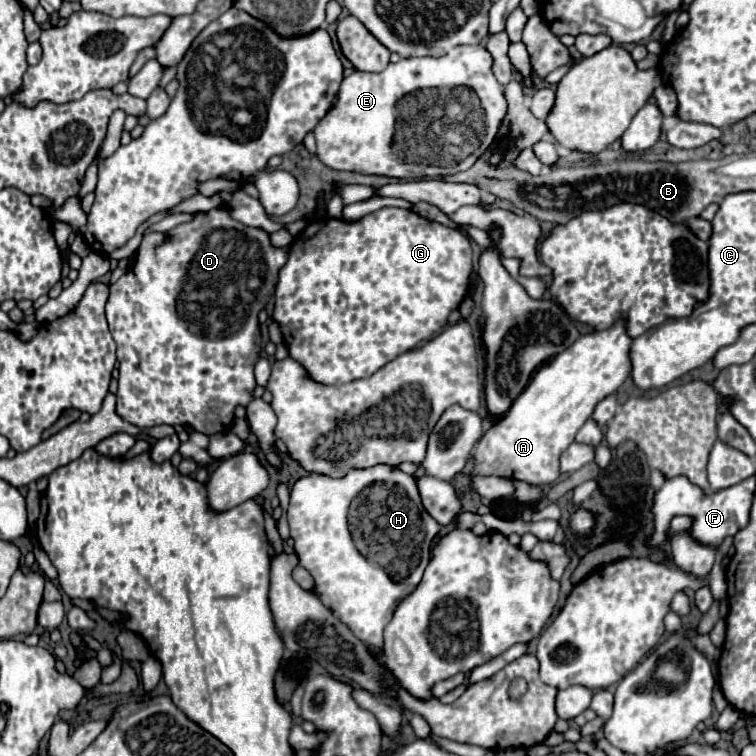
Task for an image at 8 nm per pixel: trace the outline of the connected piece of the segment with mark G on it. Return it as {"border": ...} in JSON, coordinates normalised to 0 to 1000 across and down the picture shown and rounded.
{"border":[[[508,274],[503,279],[495,279],[484,287],[479,287],[476,292],[466,292],[466,295],[447,292],[447,290],[429,290],[429,300],[426,300],[426,292],[413,292],[389,316],[389,321],[384,327],[381,348],[368,361],[362,422],[373,433],[373,443],[376,443],[381,462],[384,462],[384,472],[389,472],[394,480],[399,480],[415,504],[429,507],[429,509],[452,509],[452,507],[463,507],[463,504],[495,496],[503,485],[508,485],[511,480],[516,480],[526,470],[548,462],[553,454],[558,454],[558,451],[569,448],[574,440],[585,438],[593,430],[593,417],[608,406],[614,390],[619,388],[624,361],[627,361],[627,351],[624,351],[624,327],[622,327],[619,313],[606,303],[587,300],[574,292],[566,295],[556,284],[545,282],[542,276]]]}

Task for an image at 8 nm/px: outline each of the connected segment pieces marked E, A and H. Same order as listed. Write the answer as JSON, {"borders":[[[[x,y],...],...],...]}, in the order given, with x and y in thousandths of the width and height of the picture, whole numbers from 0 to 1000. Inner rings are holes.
{"borders":[[[[608,60],[601,62],[587,75],[529,78],[526,83],[516,83],[503,97],[468,94],[452,107],[439,144],[415,168],[421,210],[429,218],[450,226],[471,226],[479,231],[511,231],[542,239],[563,234],[577,237],[582,231],[601,231],[606,226],[619,224],[619,221],[603,221],[603,224],[585,224],[585,221],[608,218],[624,202],[622,200],[624,171],[659,171],[667,157],[669,134],[664,128],[664,112],[656,107],[648,89],[651,89],[651,75],[638,60]],[[545,123],[550,126],[553,134],[537,134],[537,128]]],[[[817,422],[799,438],[765,446],[757,459],[720,480],[672,546],[630,586],[627,628],[659,628],[709,642],[733,639],[741,631],[741,602],[759,583],[765,567],[780,554],[791,530],[812,520],[833,496],[833,456],[828,427]]],[[[516,615],[466,620],[450,634],[413,626],[394,634],[384,649],[381,694],[397,747],[415,763],[413,784],[439,808],[439,813],[444,813],[447,821],[460,827],[471,843],[505,864],[508,829],[519,819],[524,800],[558,769],[574,710],[582,705],[582,694],[556,665],[548,628],[537,628]]]]}

